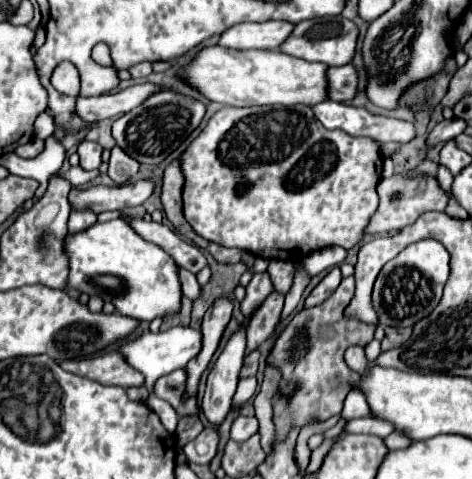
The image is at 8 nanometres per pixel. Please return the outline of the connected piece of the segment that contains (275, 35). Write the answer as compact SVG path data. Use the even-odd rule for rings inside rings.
M264 21L264 23L244 23L222 33L220 45L228 49L248 51L248 49L278 49L294 31L288 21Z

